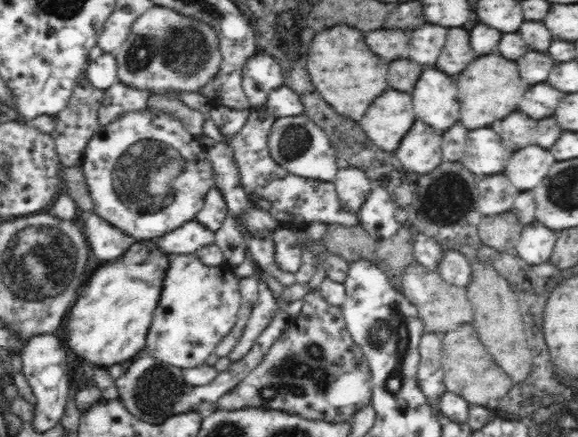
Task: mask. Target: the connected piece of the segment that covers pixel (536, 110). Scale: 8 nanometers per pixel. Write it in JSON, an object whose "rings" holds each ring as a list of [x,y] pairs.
{"rings":[[[536,84],[526,92],[526,96],[522,96],[522,104],[518,104],[518,110],[536,120],[546,118],[554,114],[554,108],[562,100],[562,96],[562,92],[548,84]]]}

